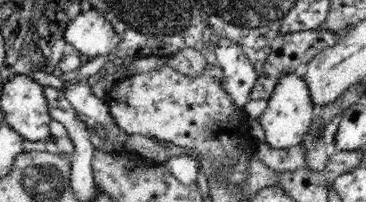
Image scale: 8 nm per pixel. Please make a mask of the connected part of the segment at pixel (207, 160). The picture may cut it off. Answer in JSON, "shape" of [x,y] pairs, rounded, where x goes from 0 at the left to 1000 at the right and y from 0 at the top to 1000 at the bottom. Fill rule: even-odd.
{"shape":[[[579,292],[560,332],[560,351],[538,381],[500,371],[454,317],[445,332],[418,342],[418,351],[347,371],[290,460],[284,490],[331,649],[350,658],[350,668],[391,668],[434,698],[462,698],[484,728],[536,748],[541,777],[549,777],[549,797],[538,797],[541,837],[552,837],[568,896],[577,866],[590,866],[617,896],[623,916],[658,916],[675,876],[680,787],[710,767],[705,743],[710,713],[675,663],[675,569],[664,540],[648,535],[637,515],[631,475],[609,446],[604,371],[607,342]]]}

